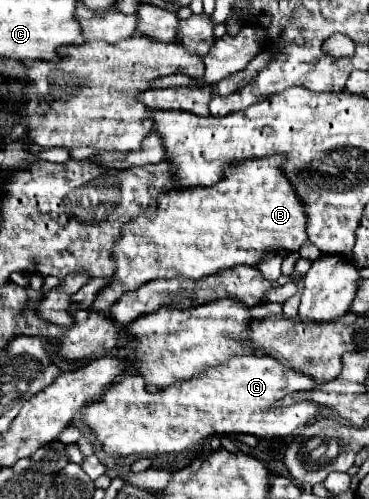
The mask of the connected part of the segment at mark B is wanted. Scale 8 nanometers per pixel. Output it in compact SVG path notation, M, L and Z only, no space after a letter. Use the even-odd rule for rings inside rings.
M267 155L261 159L245 159L241 163L231 163L219 183L211 187L193 187L193 189L173 189L157 197L157 215L137 215L121 227L121 235L115 239L111 249L111 257L115 261L115 273L111 275L111 283L105 285L95 301L91 303L91 311L109 311L109 307L127 292L139 289L147 281L159 277L189 277L203 279L207 275L215 275L217 271L235 267L235 265L259 265L265 257L275 255L275 249L285 247L289 251L297 251L301 243L307 241L307 219L303 213L303 205L293 193L289 179L281 173L281 163L285 159L281 155Z

